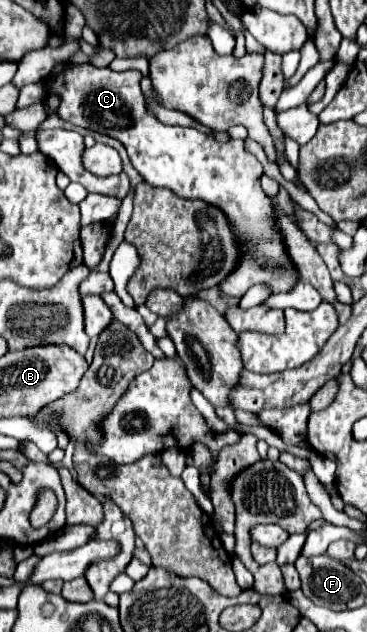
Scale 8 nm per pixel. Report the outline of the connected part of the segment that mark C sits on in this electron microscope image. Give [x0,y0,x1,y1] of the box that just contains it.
[57,65,299,299]

